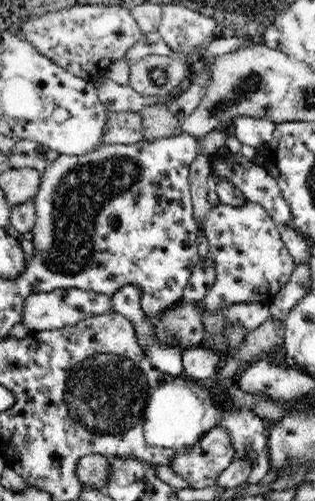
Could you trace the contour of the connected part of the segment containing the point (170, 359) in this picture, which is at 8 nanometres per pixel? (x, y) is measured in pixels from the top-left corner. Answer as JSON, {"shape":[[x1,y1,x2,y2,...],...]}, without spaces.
{"shape":[[124,285,116,295,112,295,112,305,114,305,116,313,120,313,128,321,132,321,134,331,142,343,142,351,152,361,152,365,164,373,182,377,182,373,184,373,182,349,168,349,168,347,158,349,156,347,152,325,148,325,148,319,142,309,140,289,136,285]]}

